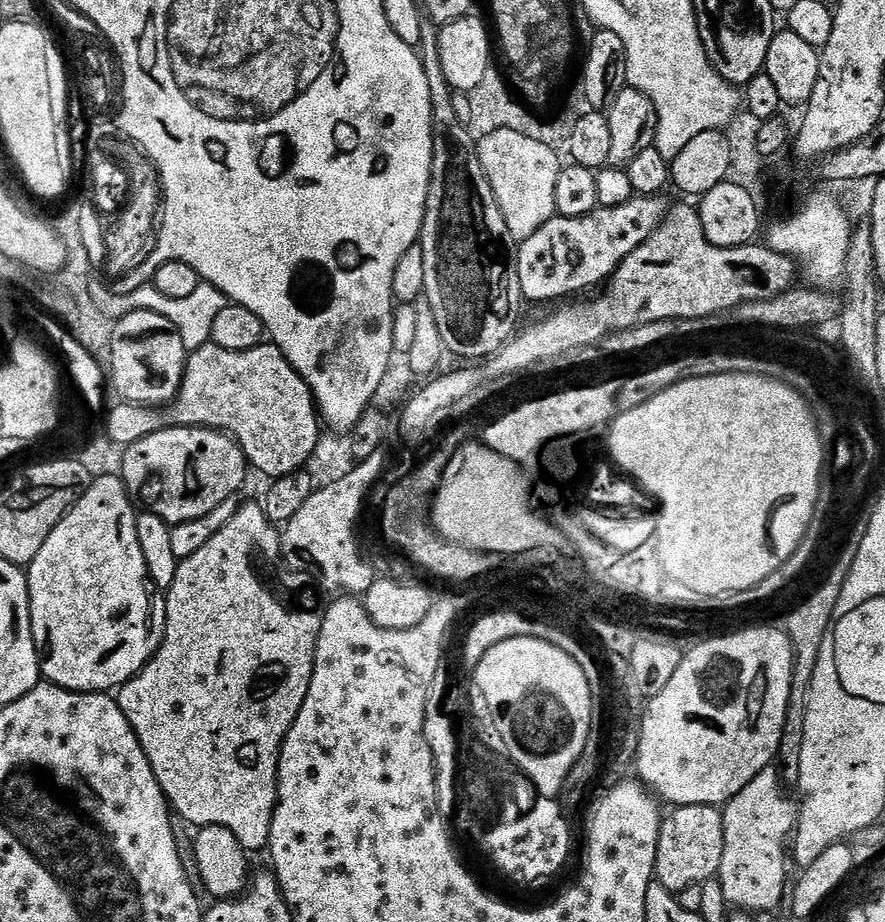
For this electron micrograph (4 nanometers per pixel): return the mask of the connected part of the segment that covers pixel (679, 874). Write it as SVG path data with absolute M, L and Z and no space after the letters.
M687 804L684 807L675 807L669 817L661 821L658 850L655 854L655 879L657 883L671 892L679 893L689 889L692 885L703 885L719 875L722 864L722 853L725 850L725 828L723 811L717 805Z

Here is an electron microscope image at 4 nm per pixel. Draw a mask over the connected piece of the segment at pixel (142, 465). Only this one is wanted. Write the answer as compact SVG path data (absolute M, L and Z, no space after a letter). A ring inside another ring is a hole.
M163 428L160 432L150 434L150 438L142 438L142 442L127 445L123 449L122 459L122 479L129 493L141 505L144 503L143 507L147 511L160 516L169 526L197 520L216 508L225 507L250 473L248 459L235 440L210 428Z

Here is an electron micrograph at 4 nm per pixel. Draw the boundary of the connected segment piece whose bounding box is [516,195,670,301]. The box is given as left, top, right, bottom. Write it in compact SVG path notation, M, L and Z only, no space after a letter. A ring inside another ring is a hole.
M663 195L658 196L633 196L630 202L626 202L617 208L595 208L590 214L579 216L578 218L566 218L556 214L552 220L546 222L540 230L536 230L525 240L519 241L518 251L516 257L518 258L518 282L520 283L520 295L525 301L528 300L560 300L563 296L572 296L575 292L584 292L587 288L592 288L595 284L603 285L605 281L611 277L612 273L616 271L616 267L622 263L630 254L634 254L634 250L638 250L638 246L642 246L646 242L646 238L650 238L650 234L654 234L654 230L664 223L664 217L670 211L670 204L664 201Z

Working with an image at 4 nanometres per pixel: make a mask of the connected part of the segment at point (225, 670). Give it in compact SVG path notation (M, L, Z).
M259 503L244 504L233 511L228 523L224 524L202 550L192 554L190 558L180 561L178 574L174 582L166 590L166 630L164 641L152 660L132 680L128 680L118 689L120 708L126 714L150 766L154 770L156 780L160 784L164 797L168 800L171 811L186 820L189 826L197 829L206 826L222 826L238 838L238 842L249 854L264 852L268 846L272 819L278 803L278 766L280 751L284 745L290 726L294 726L294 718L298 718L298 710L302 710L302 702L306 702L306 694L310 690L310 682L314 674L314 658L316 643L324 621L325 601L320 601L321 589L315 580L306 572L296 572L284 560L284 551L280 545L282 532L269 520Z

